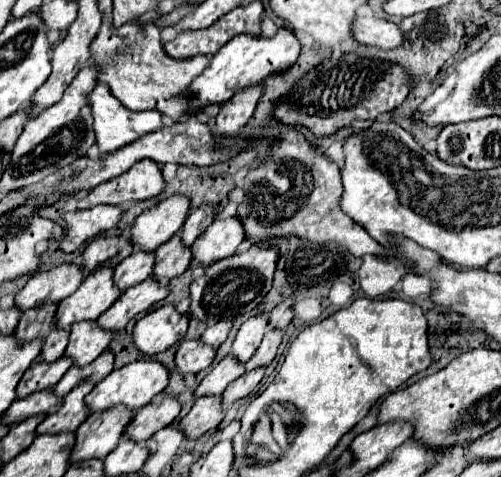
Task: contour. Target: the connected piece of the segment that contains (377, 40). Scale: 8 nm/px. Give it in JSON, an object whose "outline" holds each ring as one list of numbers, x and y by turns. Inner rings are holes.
{"outline":[[355,17,351,25,353,39,363,45,375,45,379,49,395,49,401,45,401,31,395,23,377,17]]}

